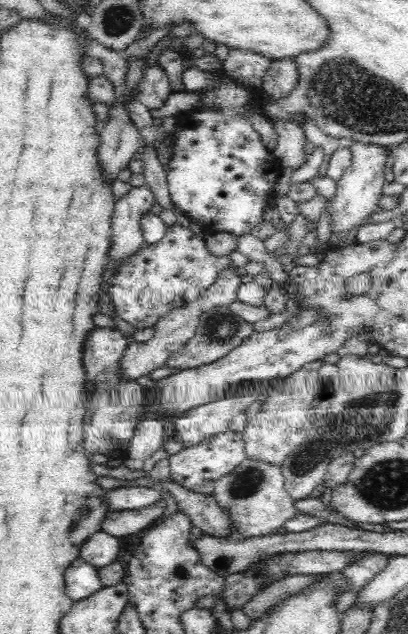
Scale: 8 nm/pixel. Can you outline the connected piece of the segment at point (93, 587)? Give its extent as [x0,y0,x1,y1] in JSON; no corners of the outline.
[65,558,102,602]

